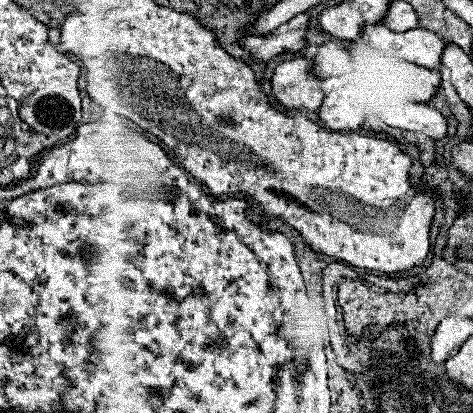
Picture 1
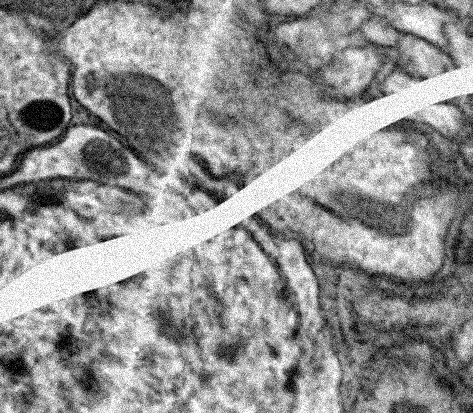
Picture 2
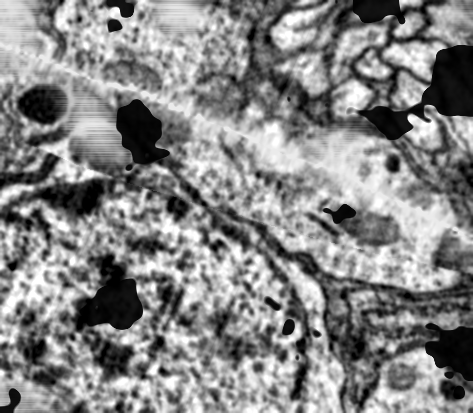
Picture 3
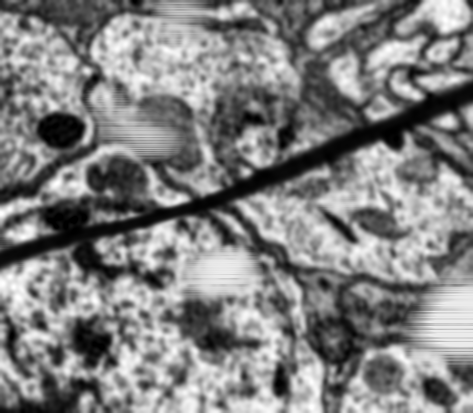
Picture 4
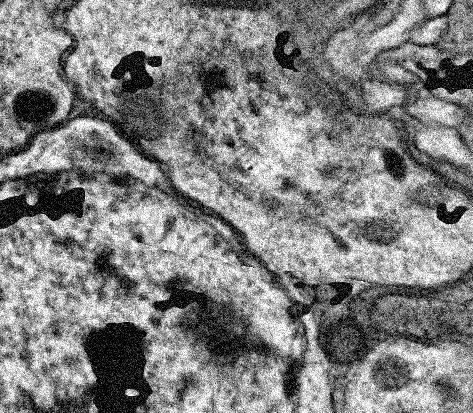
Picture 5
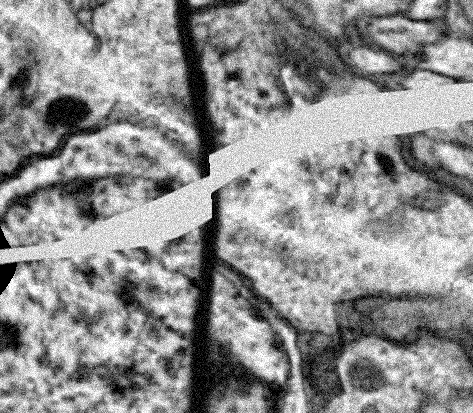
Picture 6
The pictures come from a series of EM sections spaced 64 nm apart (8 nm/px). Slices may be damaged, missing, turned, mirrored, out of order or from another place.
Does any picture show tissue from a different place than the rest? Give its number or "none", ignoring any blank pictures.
none

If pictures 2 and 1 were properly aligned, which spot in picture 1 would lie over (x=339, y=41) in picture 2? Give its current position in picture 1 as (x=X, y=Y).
(x=343, y=76)

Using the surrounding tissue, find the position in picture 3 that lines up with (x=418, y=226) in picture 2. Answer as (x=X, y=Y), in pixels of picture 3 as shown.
(x=402, y=234)

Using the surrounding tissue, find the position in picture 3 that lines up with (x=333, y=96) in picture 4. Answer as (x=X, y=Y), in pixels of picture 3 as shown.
(x=312, y=81)

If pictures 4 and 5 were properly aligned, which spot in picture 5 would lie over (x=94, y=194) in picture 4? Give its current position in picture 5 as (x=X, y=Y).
(x=68, y=166)

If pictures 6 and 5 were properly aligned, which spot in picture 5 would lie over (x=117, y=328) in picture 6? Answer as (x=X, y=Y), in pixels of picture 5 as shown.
(x=93, y=292)

